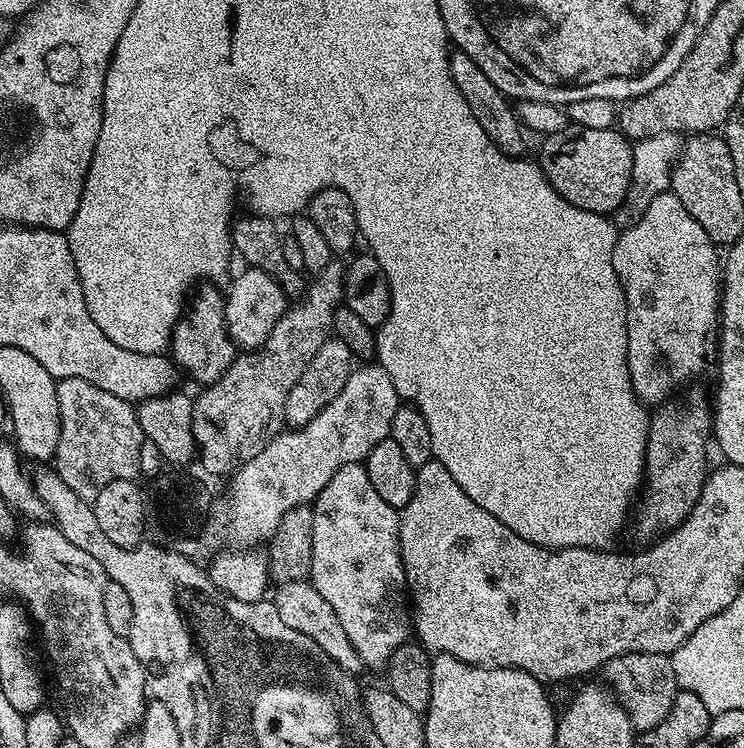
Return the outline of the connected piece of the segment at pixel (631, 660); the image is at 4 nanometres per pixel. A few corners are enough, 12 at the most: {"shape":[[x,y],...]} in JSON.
{"shape":[[668,656],[608,661],[603,683],[645,732],[674,706]]}

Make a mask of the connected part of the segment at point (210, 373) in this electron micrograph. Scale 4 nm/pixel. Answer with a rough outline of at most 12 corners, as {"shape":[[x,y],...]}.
{"shape":[[191,293],[172,331],[171,359],[213,384],[238,355],[224,298]]}

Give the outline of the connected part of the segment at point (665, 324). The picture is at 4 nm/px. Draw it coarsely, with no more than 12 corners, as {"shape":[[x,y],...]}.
{"shape":[[671,190],[617,235],[628,373],[660,406],[703,370],[722,256]]}

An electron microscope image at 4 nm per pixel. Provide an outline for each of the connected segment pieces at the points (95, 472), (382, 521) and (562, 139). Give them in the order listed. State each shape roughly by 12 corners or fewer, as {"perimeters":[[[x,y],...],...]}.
{"perimeters":[[[82,378],[56,388],[56,473],[90,502],[140,476],[136,408]],[[363,463],[318,493],[310,582],[361,665],[413,631],[400,512]],[[616,128],[543,137],[540,169],[574,206],[615,213],[632,144]]]}

